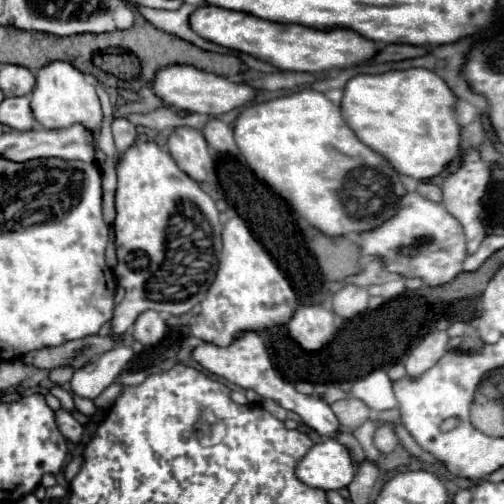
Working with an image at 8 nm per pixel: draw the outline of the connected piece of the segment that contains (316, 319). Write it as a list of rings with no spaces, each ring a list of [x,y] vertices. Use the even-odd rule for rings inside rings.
[[[298,305],[286,327],[292,339],[298,341],[306,351],[324,347],[338,331],[334,325],[334,313],[320,305]]]

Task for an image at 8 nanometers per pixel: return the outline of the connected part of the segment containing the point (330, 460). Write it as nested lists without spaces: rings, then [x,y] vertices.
[[[326,439],[314,445],[296,465],[296,477],[308,487],[342,489],[354,479],[356,465],[344,445],[336,439]]]

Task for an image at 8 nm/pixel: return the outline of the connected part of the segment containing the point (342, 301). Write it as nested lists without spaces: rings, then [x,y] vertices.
[[[344,285],[340,291],[332,297],[332,309],[334,313],[342,315],[344,319],[352,319],[368,309],[368,291],[358,285]]]

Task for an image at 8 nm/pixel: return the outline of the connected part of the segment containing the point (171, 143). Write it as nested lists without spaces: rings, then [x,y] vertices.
[[[176,127],[168,137],[168,149],[178,167],[196,181],[204,181],[212,171],[214,159],[208,153],[208,145],[200,131],[192,127]]]

